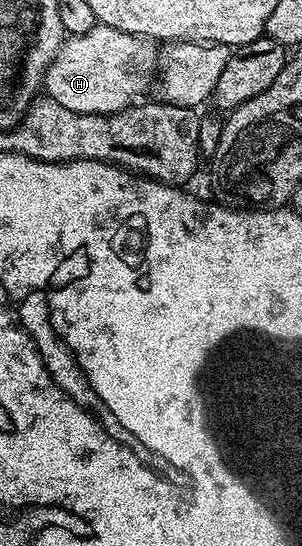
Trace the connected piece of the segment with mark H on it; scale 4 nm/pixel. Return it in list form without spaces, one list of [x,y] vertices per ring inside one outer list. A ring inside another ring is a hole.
[[[96,22],[89,33],[64,38],[62,47],[55,54],[55,59],[43,79],[46,98],[56,99],[61,105],[65,105],[65,109],[73,109],[75,113],[82,115],[116,115],[119,111],[125,111],[140,98],[138,95],[150,83],[152,86],[156,78],[157,68],[161,63],[161,51],[155,47],[158,47],[156,40],[130,35],[121,29],[113,29],[109,25]]]

